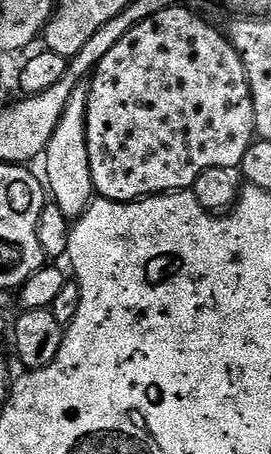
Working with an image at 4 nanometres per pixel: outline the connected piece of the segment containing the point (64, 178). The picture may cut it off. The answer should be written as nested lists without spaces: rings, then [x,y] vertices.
[[[85,86],[74,90],[74,98],[70,100],[70,106],[66,109],[66,116],[62,119],[62,124],[52,137],[52,141],[46,146],[44,156],[45,186],[52,196],[52,202],[60,209],[60,213],[64,213],[64,217],[71,221],[79,219],[96,198],[92,169],[88,161],[88,133],[86,132],[89,96],[89,90]]]

